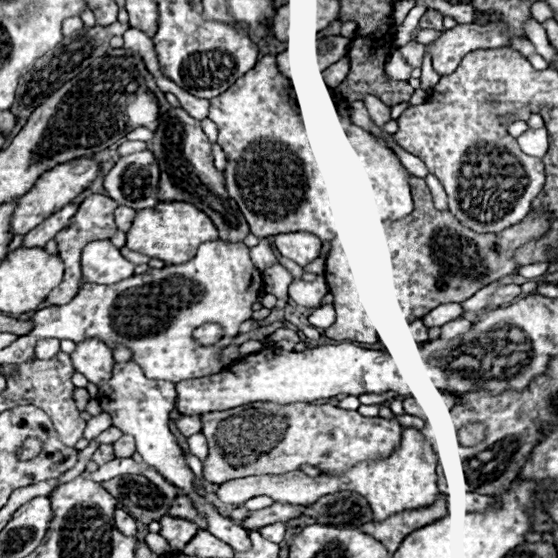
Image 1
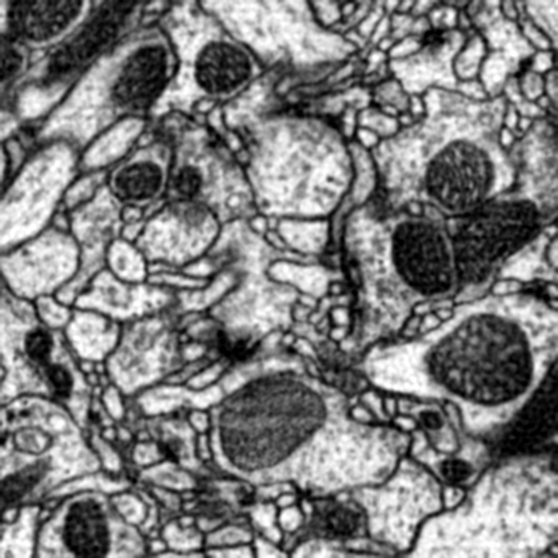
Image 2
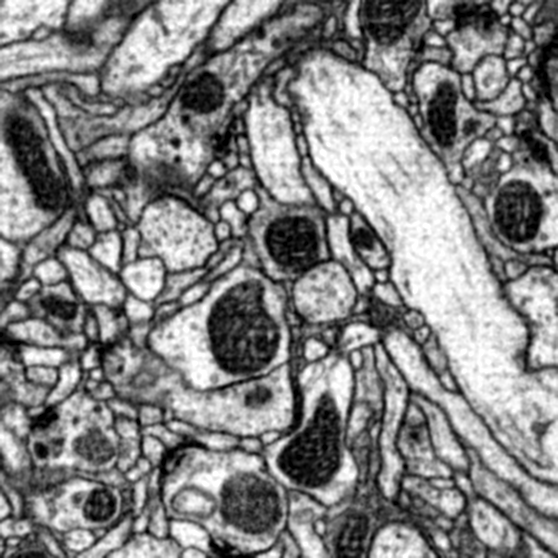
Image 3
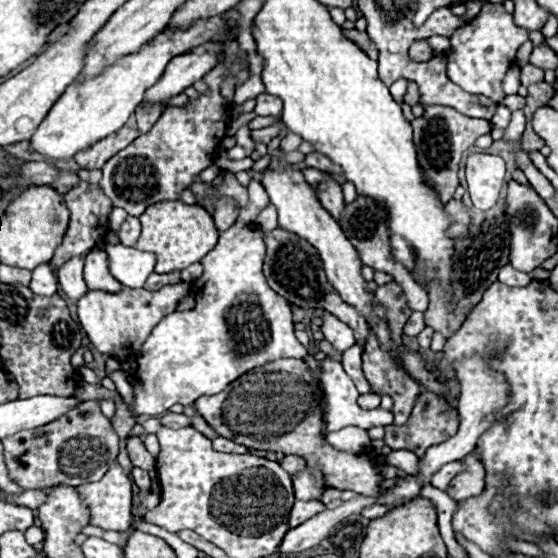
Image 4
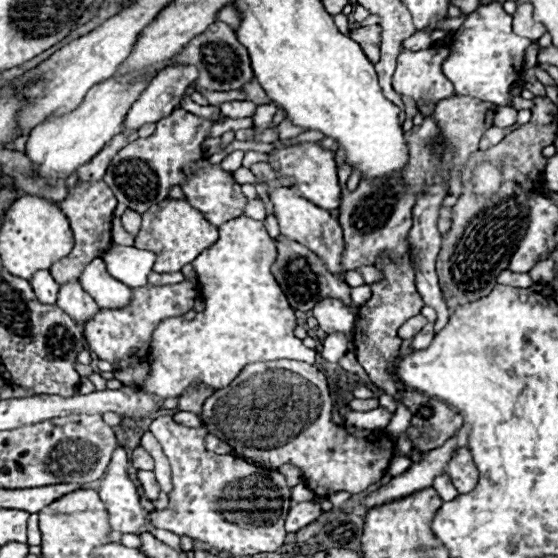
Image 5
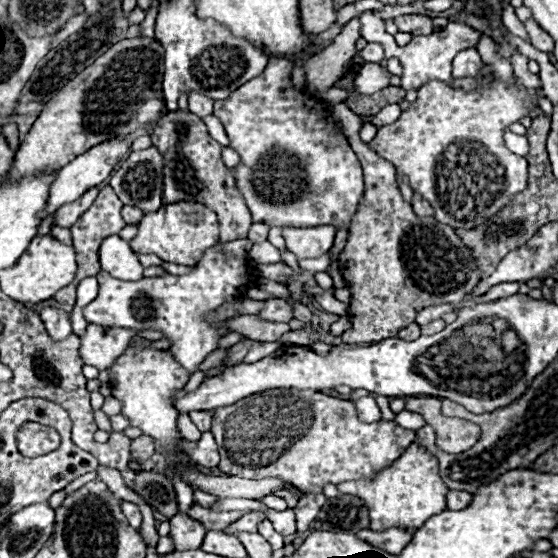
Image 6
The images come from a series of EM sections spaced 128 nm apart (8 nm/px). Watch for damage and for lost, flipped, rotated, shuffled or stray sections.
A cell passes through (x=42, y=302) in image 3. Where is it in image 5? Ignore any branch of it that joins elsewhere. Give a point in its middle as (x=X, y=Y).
(x=37, y=348)

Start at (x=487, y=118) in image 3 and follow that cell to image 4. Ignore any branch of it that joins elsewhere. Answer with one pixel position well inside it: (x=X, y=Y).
(x=441, y=136)

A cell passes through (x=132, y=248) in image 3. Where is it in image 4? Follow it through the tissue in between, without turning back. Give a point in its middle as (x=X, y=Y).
(x=129, y=233)

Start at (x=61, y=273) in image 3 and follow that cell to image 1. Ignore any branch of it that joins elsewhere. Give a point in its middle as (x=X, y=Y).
(x=47, y=350)

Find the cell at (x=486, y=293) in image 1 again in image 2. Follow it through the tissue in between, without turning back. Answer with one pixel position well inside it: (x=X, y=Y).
(x=530, y=264)

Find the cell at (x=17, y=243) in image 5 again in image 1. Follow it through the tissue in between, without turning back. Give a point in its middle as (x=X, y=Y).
(x=25, y=279)

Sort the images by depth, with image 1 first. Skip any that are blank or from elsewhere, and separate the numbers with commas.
1, 6, 2, 5, 4, 3

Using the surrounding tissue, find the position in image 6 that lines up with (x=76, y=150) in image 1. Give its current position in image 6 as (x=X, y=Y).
(x=86, y=147)

